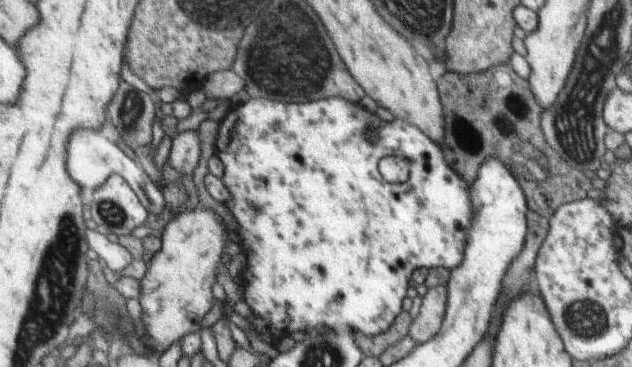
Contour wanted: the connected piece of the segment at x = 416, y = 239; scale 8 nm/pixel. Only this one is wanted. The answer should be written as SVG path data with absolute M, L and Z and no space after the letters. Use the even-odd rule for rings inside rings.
M249 98L245 102L238 102L231 106L227 113L218 122L218 132L215 138L213 153L223 165L223 174L220 177L225 189L229 192L229 200L224 204L233 221L237 221L235 229L241 237L239 245L245 257L245 265L238 275L242 280L242 299L251 310L252 315L246 318L253 329L253 333L266 343L279 343L284 336L295 332L300 334L311 331L341 330L349 328L359 330L363 335L370 335L374 339L387 333L389 323L394 323L401 309L401 299L405 297L407 281L411 271L419 265L425 269L443 267L450 270L463 261L463 251L469 243L471 231L471 217L474 215L473 201L471 201L470 183L461 177L443 157L439 145L428 138L417 126L401 120L393 119L391 123L380 121L374 114L365 111L355 103L343 98L325 98L323 100L306 101L303 103L285 103L271 101L269 98ZM371 126L376 127L378 139L370 142L365 139L364 131ZM386 155L394 155L409 162L408 177L405 182L387 182L377 170L377 161Z

